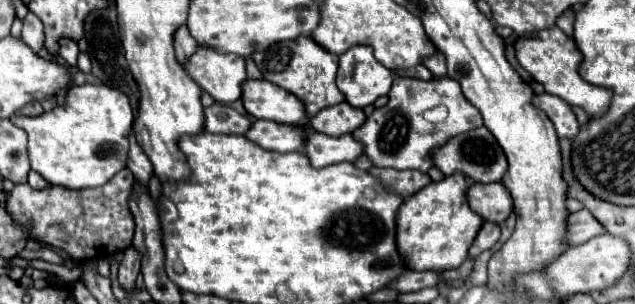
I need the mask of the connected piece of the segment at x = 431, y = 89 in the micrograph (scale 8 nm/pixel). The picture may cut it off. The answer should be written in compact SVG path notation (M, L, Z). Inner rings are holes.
M394 76L394 84L388 92L388 104L382 108L376 108L368 116L368 120L358 130L352 132L352 136L364 146L364 156L368 156L372 160L372 166L376 168L428 172L428 168L432 166L432 160L430 160L432 148L446 144L446 140L450 140L452 136L458 136L460 132L468 132L480 126L482 126L480 112L472 104L468 104L456 80L444 76L438 80L424 82L424 80ZM434 106L446 106L448 116L444 122L432 124L424 120L422 114Z

